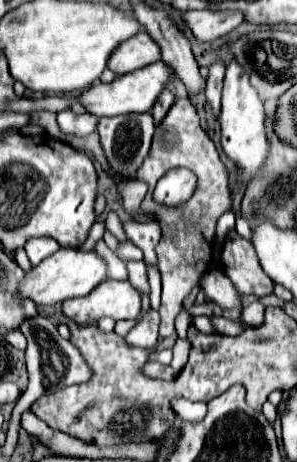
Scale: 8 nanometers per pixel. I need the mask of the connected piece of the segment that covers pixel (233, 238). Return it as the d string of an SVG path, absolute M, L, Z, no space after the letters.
M235 230L227 234L221 262L239 294L255 294L259 298L273 294L273 280L263 272L257 254L253 252L253 244Z

